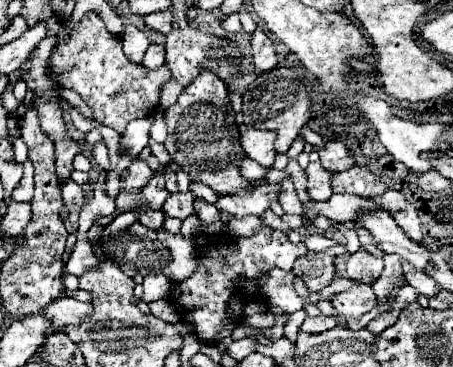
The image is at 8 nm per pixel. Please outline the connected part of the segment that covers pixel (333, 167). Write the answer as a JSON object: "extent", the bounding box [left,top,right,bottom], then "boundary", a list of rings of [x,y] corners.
{"extent":[317,142,355,172],"boundary":[[[327,142],[323,150],[317,150],[321,156],[323,168],[331,172],[343,172],[351,166],[355,166],[355,158],[351,156],[349,148],[343,142]]]}

